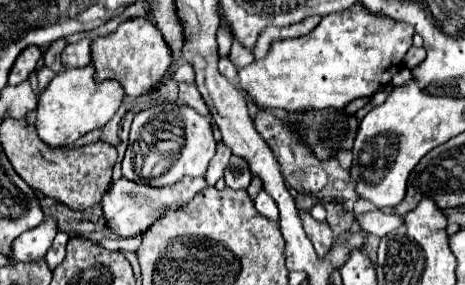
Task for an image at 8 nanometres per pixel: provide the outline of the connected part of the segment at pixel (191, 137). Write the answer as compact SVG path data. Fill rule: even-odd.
M182 106L178 110L182 112L182 120L184 120L184 132L186 132L184 146L180 150L178 160L170 166L170 170L150 180L152 186L168 186L168 184L176 184L176 180L184 176L206 174L208 162L216 152L216 140L212 136L210 122L190 106Z

